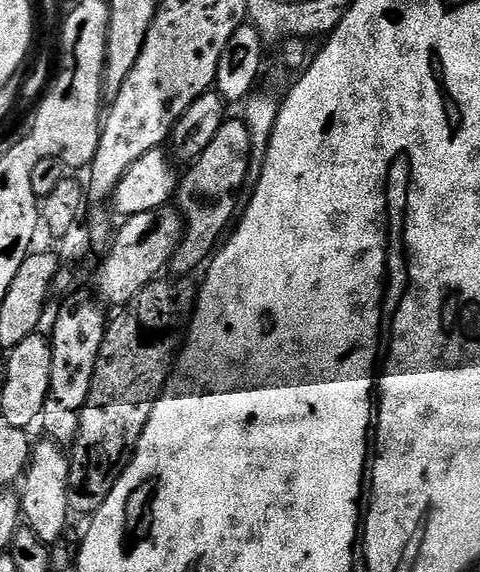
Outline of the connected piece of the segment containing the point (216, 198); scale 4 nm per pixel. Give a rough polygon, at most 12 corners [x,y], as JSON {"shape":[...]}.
{"shape":[[224,119],[182,173],[183,237],[170,271],[190,277],[220,247],[253,167],[250,134]]}

